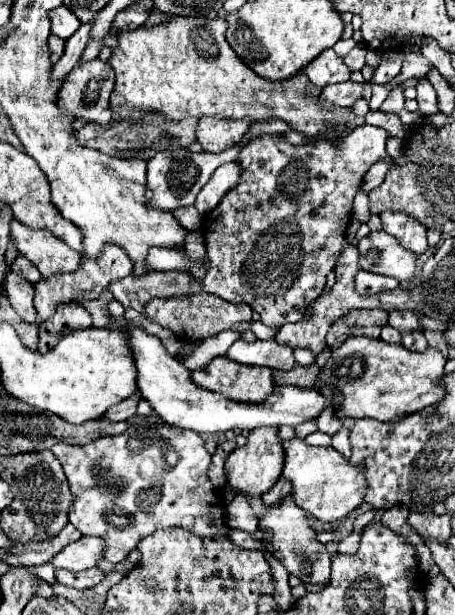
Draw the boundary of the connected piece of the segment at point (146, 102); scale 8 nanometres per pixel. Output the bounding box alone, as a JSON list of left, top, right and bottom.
[108,16,364,140]

